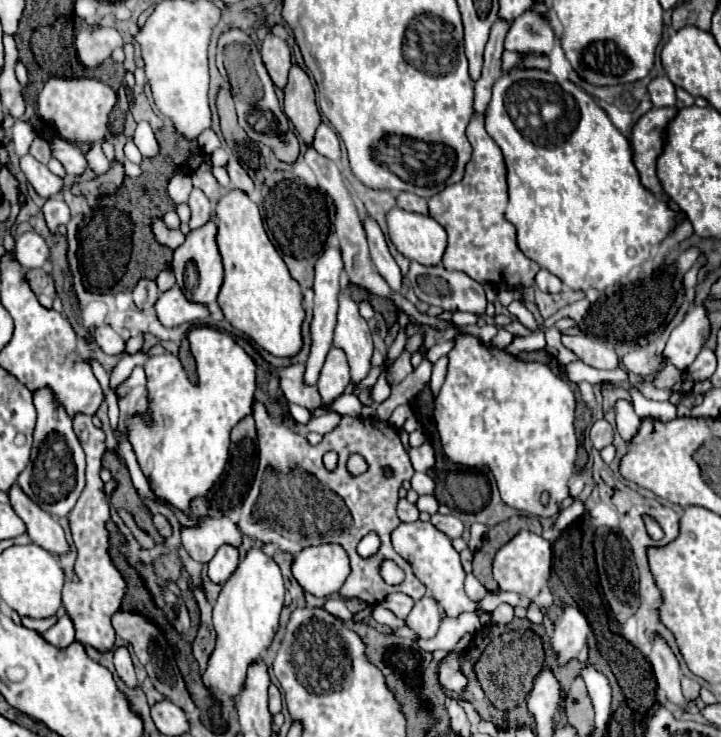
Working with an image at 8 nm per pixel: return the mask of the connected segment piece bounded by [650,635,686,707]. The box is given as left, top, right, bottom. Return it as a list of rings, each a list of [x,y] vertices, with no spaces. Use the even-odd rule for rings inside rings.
[[[654,635],[650,663],[652,663],[654,675],[656,675],[658,687],[666,693],[666,697],[672,703],[684,707],[686,705],[686,699],[682,695],[682,689],[680,689],[680,679],[682,679],[680,665],[678,665],[676,655],[672,653],[670,645],[660,635]]]

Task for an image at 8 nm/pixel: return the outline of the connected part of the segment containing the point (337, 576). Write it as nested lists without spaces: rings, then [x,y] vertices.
[[[318,545],[300,551],[292,563],[292,575],[304,591],[328,597],[340,591],[350,573],[350,561],[340,545]]]

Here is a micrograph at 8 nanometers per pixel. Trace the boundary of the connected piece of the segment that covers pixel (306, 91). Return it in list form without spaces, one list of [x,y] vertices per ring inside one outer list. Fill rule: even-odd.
[[[292,65],[288,85],[284,89],[284,113],[294,123],[298,135],[312,145],[312,133],[320,125],[320,113],[314,101],[314,87],[310,77],[298,65]]]

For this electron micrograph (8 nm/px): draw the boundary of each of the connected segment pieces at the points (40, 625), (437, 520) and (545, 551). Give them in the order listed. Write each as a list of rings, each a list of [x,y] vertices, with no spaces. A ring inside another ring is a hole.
[[[24,617],[22,619],[22,625],[28,627],[28,629],[34,629],[38,633],[44,633],[48,627],[52,627],[58,619],[56,617],[48,617],[48,619],[30,619],[30,617]]]
[[[436,513],[436,515],[432,515],[430,521],[432,521],[432,525],[436,529],[440,529],[442,533],[446,533],[450,539],[460,537],[462,531],[464,531],[462,521],[458,517],[454,517],[454,515],[440,515],[440,513]]]
[[[520,529],[506,545],[502,545],[492,561],[492,577],[502,591],[526,593],[526,597],[536,597],[540,589],[548,583],[552,569],[552,545],[542,535]]]

